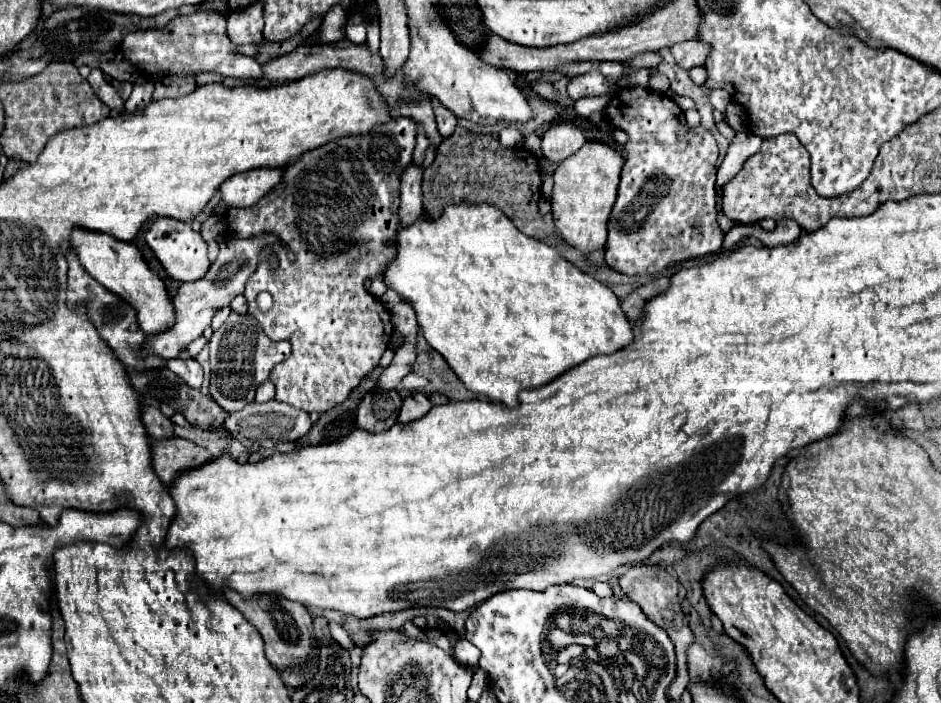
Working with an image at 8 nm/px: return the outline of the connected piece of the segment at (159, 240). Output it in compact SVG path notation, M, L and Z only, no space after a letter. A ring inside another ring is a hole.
M157 219L145 233L145 239L165 271L177 281L199 281L211 267L207 257L207 243L203 241L201 233L193 231L187 223L179 223L177 219Z

